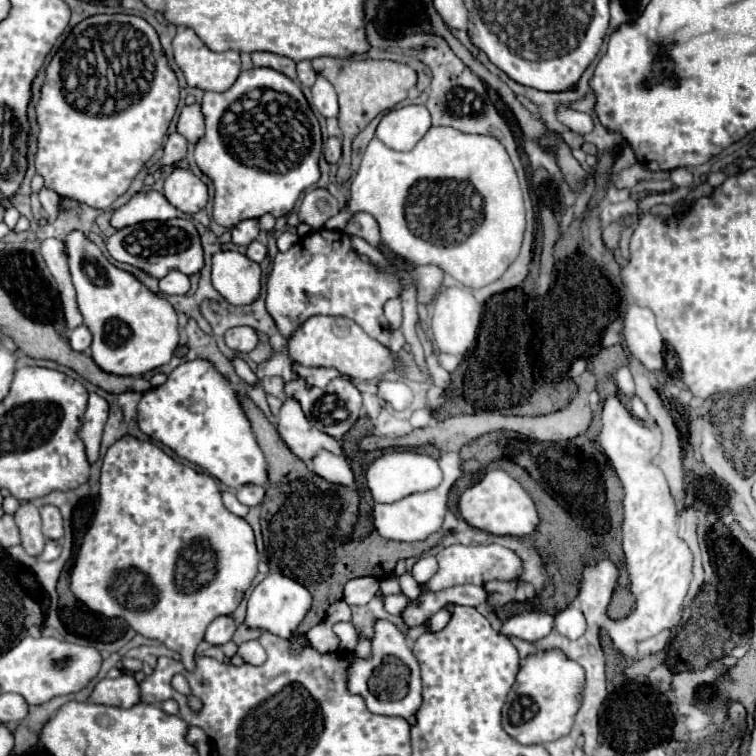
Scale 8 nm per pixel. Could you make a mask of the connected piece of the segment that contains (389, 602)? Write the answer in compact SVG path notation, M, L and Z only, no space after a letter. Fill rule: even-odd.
M403 593L399 595L387 595L383 597L383 603L385 603L385 611L391 613L391 615L399 615L407 603L407 597Z

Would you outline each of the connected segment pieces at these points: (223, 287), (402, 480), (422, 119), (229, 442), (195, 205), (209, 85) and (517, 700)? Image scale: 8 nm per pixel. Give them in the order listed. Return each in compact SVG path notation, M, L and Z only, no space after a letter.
M219 251L213 255L211 279L231 305L247 305L259 295L261 269L239 251Z
M413 451L385 453L367 469L367 485L377 503L393 503L413 491L433 489L441 483L441 479L443 479L443 475L441 475L439 463L429 455L421 455L421 453L413 453Z
M407 105L389 111L379 127L377 137L395 151L409 151L429 131L431 115L425 105Z
M195 359L179 365L169 373L167 383L149 389L143 393L143 399L137 407L137 425L139 429L155 441L161 441L169 449L173 449L179 457L199 465L211 477L219 479L223 485L239 489L243 485L265 485L267 483L267 465L261 447L255 441L251 423L245 415L245 409L239 401L239 395L231 381L223 377L217 367L207 359Z
M173 169L171 175L165 179L163 195L167 201L177 207L179 211L193 215L207 205L207 185L193 175L191 169Z
M189 27L183 31L179 29L179 33L175 35L173 55L175 55L175 61L187 79L187 85L203 89L203 91L227 91L237 81L237 77L241 73L241 57L237 51L215 53L215 51L207 49L207 45Z
M561 651L529 655L517 673L517 681L503 705L503 729L521 745L543 745L569 733L579 709L585 673L581 665L567 659Z

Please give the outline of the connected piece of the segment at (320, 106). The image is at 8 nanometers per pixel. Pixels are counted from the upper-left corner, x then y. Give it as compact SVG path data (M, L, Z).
M317 77L315 85L311 87L313 91L313 105L317 107L317 111L323 117L337 117L339 105L337 105L337 93L333 89L333 85L325 79L325 77Z

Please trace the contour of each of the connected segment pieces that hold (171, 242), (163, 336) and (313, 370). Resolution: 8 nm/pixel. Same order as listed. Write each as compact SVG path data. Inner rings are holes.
M169 219L169 221L143 221L115 231L107 237L107 249L113 259L135 265L149 275L161 279L169 271L177 269L185 275L193 275L203 267L203 249L199 233L191 219Z
M71 231L67 235L65 255L77 289L79 309L85 325L93 333L93 361L113 375L143 375L169 363L179 343L173 305L165 297L149 291L133 273L109 263L83 231Z
M291 361L291 369L299 377L303 377L309 385L317 385L317 387L325 387L325 383L339 377L339 371L331 369L331 367L305 367L305 365L299 365L299 363Z

